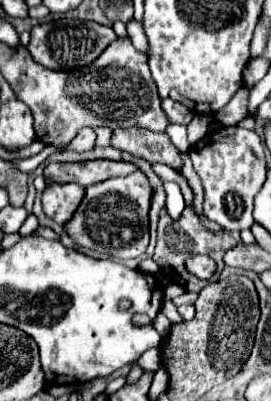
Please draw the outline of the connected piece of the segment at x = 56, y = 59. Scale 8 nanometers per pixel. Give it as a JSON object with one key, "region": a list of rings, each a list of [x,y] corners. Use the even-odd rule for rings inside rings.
{"region":[[[58,19],[52,23],[42,23],[32,27],[32,39],[28,43],[28,51],[36,63],[56,69],[56,71],[74,71],[76,67],[84,67],[100,57],[100,53],[116,39],[112,27],[98,25],[94,21],[80,21],[80,19]]]}

